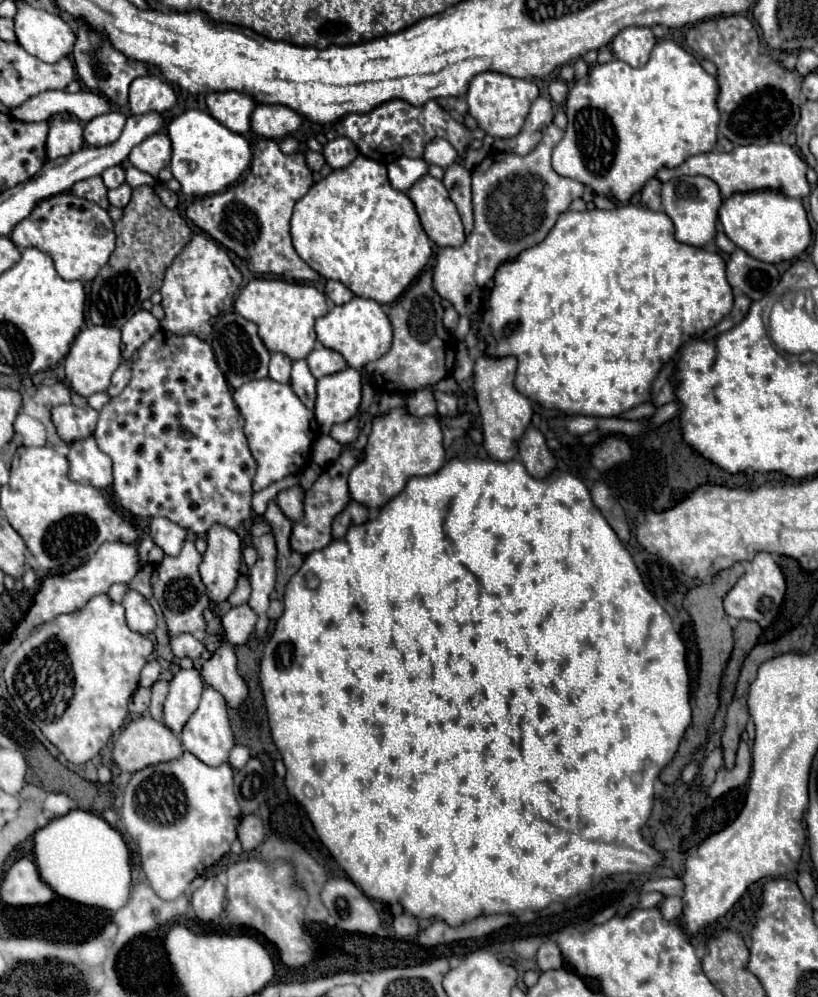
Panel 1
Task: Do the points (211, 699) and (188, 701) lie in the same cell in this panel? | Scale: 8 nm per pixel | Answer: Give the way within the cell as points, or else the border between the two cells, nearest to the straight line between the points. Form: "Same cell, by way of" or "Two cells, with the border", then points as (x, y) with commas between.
Two cells, with the border (178, 735), (182, 732), (190, 715), (198, 708), (205, 684)

